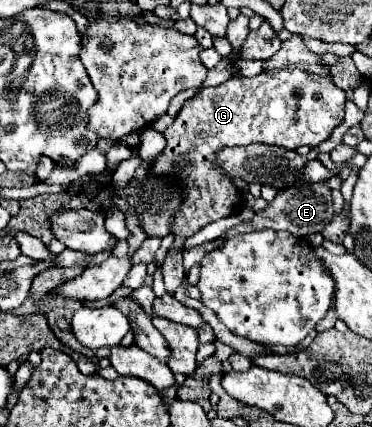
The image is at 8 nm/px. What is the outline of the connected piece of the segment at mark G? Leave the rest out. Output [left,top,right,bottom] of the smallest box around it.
[151,65,347,247]

